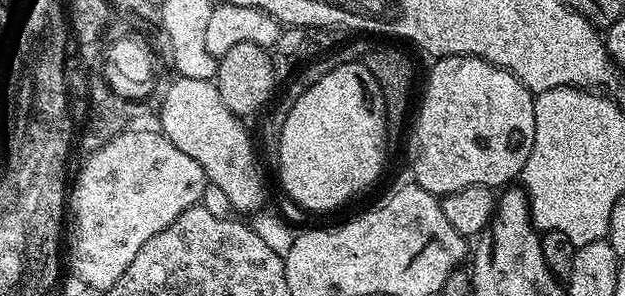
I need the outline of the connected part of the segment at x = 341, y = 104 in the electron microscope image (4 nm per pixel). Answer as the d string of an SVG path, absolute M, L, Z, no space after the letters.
M364 61L344 62L317 84L311 84L288 113L275 159L281 173L281 186L305 210L333 210L343 205L352 194L367 189L380 176L385 166L385 138L385 105L375 76L371 76Z

